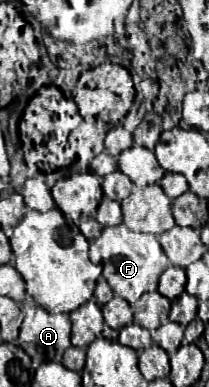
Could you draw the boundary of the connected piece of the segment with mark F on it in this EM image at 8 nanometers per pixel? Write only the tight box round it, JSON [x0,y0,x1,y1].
[90,225,170,305]

